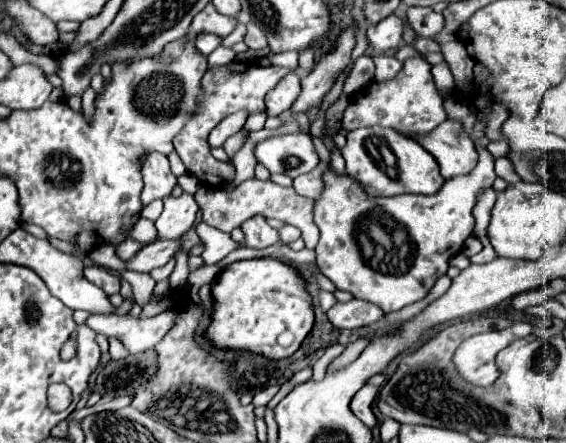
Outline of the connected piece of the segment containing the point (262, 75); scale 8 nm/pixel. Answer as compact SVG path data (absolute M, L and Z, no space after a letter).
M234 61L230 65L224 67L214 67L208 69L202 77L202 89L200 89L200 97L198 97L198 105L200 111L192 117L188 117L188 123L182 127L182 131L174 137L174 147L178 151L178 155L182 157L188 173L192 173L194 177L198 177L204 185L210 187L220 187L224 185L224 181L232 181L234 177L234 167L222 161L216 161L210 155L210 145L208 145L208 135L210 131L228 115L240 111L240 109L248 109L250 113L262 111L264 109L264 97L266 93L288 73L292 73L292 69L288 67L260 67L256 63L250 61Z

